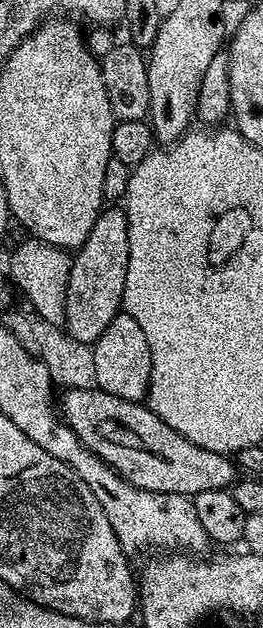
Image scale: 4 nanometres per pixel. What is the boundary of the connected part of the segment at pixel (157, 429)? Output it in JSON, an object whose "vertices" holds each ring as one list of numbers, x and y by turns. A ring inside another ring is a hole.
{"vertices":[[97,387,93,389,67,389,60,397,60,413,66,424,72,427,72,431,80,439,80,443,84,443,84,447,88,447,88,451,98,454,98,458,104,463,108,463,108,467,112,467,122,478,132,482,136,487,140,487,144,491,152,491,153,493,179,493,192,499,200,491,229,489,236,480,236,474,234,474,234,469,236,470,235,462,227,454,208,451,204,447,196,447,196,443,184,439,184,435,180,435,180,431,172,431,172,427,168,427,168,423,164,423,164,419,160,419,160,415,156,415,150,410,149,404,120,399,120,395,108,395,108,391]]}

